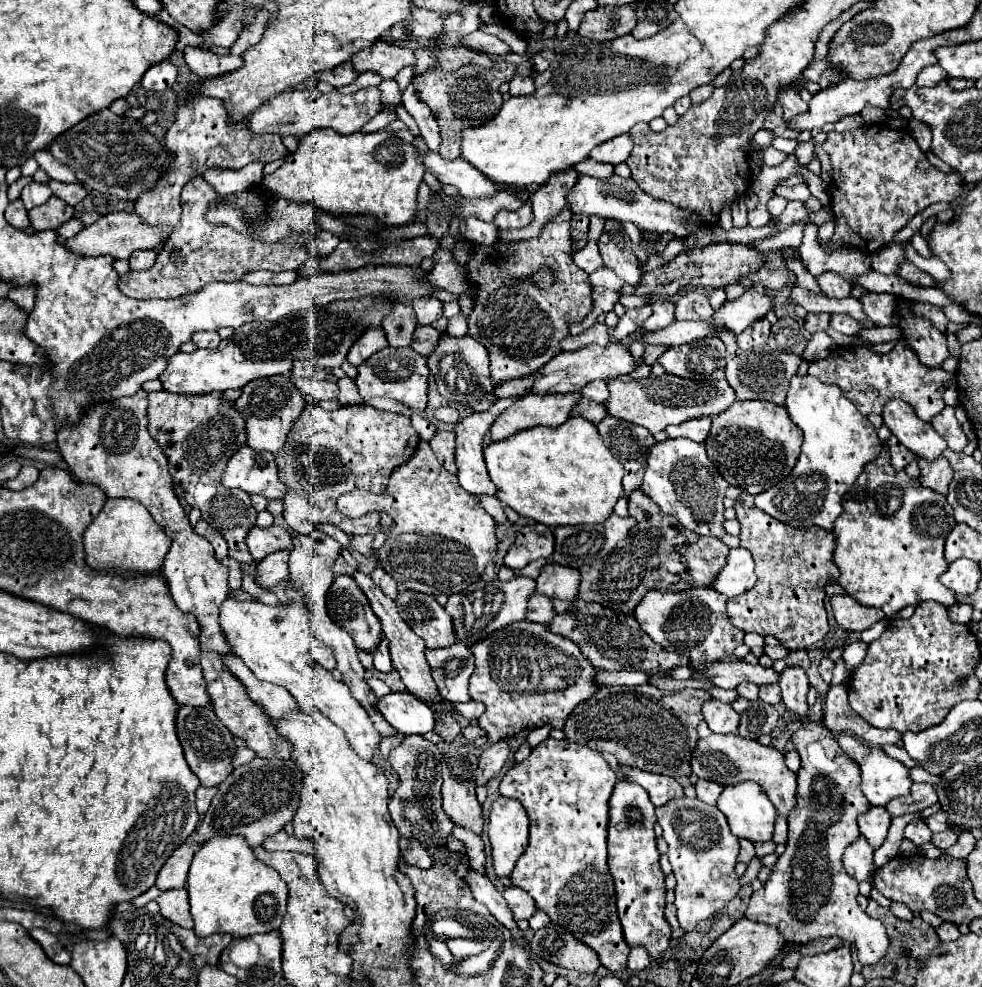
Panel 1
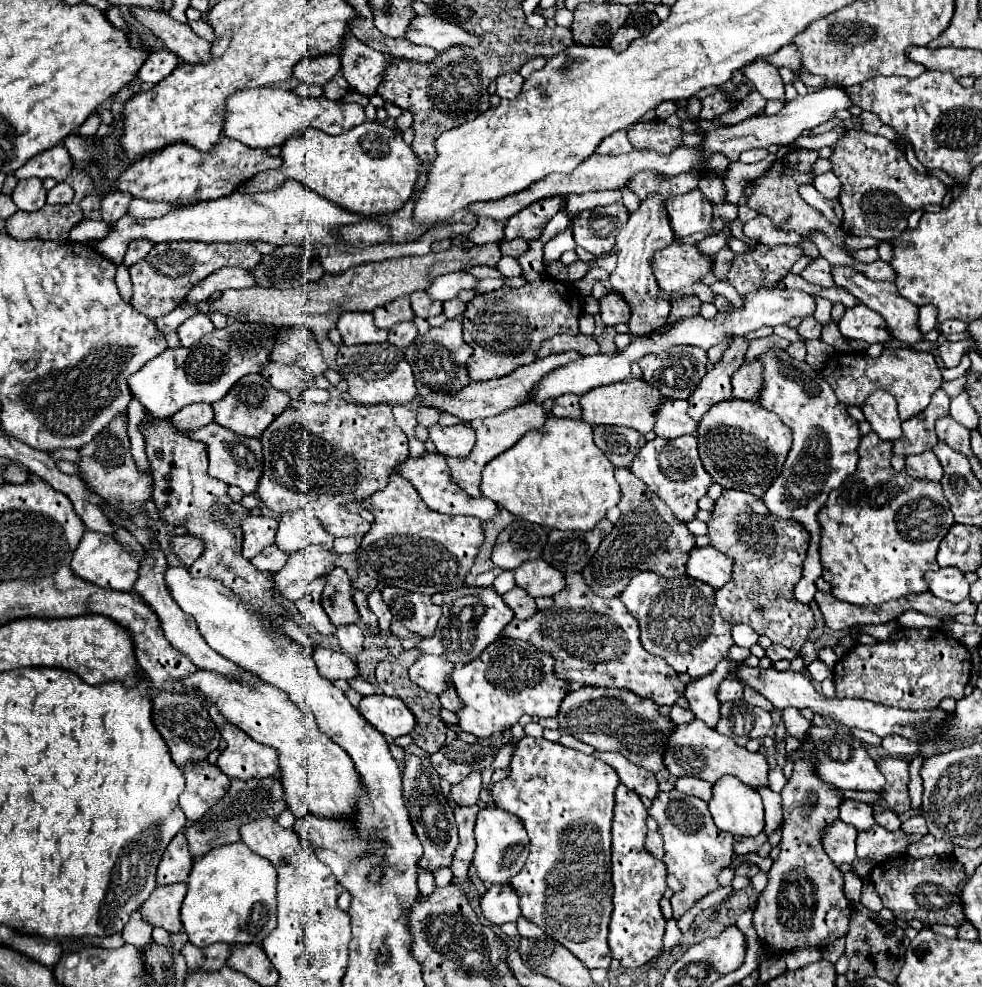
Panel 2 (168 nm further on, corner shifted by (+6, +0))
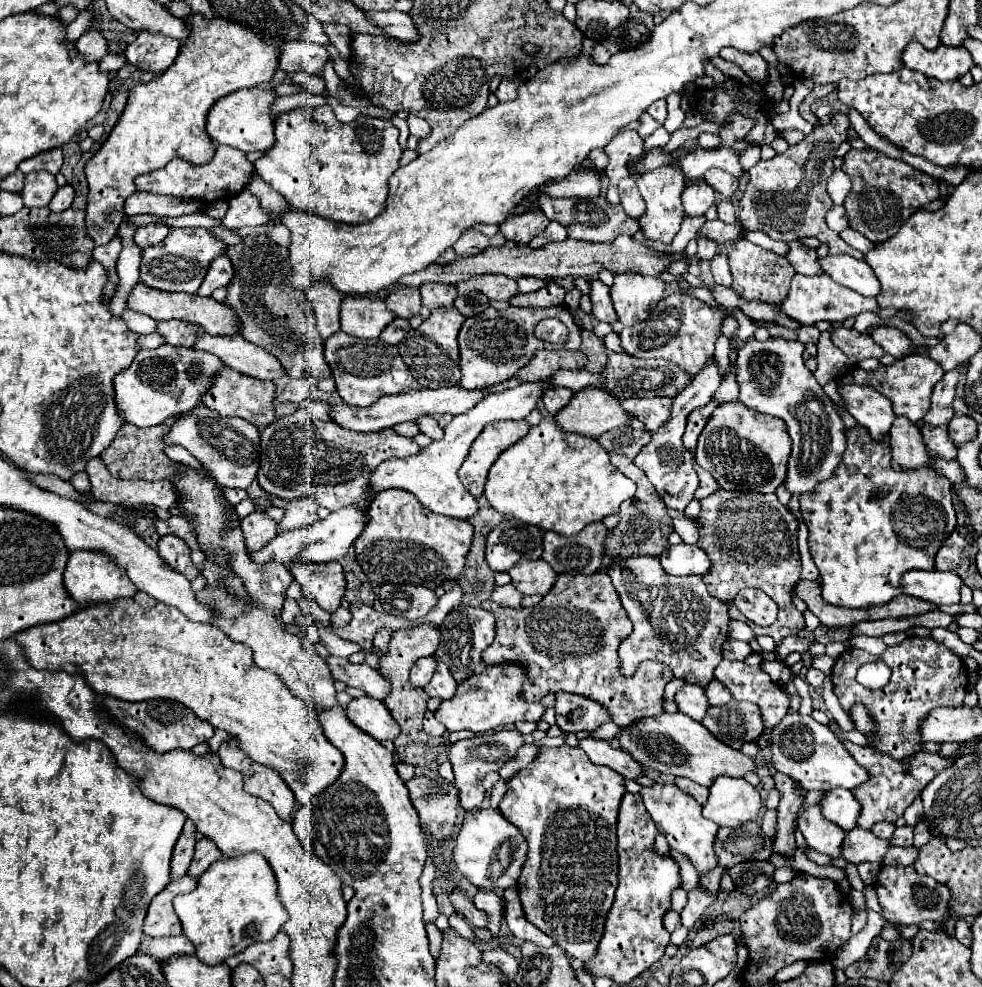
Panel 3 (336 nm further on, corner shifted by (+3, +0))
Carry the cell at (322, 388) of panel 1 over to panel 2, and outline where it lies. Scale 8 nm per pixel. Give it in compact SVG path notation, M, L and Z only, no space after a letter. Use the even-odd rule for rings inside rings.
M265 362L259 370L259 374L277 390L305 390L311 382L311 374L301 370L299 366L287 366L281 362Z

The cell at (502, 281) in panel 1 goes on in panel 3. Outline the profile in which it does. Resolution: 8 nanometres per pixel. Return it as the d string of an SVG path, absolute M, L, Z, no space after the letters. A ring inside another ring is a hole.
M560 304L560 306L550 306L550 308L520 308L520 306L510 306L508 310L494 310L494 308L486 308L484 312L466 318L466 322L460 328L458 334L458 344L460 344L460 356L462 356L462 378L460 378L460 386L466 390L472 388L484 388L484 386L494 386L500 384L508 378L512 378L518 368L522 368L532 354L536 354L536 350L546 348L544 340L538 340L534 336L534 326L542 320L542 318L560 318L570 334L568 340L562 346L552 346L558 350L578 350L582 344L580 338L580 328L576 326L568 306Z

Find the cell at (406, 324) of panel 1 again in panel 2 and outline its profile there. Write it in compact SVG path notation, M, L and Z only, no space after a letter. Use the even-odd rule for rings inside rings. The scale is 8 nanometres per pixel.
M401 296L401 298L395 298L389 304L377 306L377 310L373 310L373 316L375 316L375 324L385 328L385 330L395 326L397 322L405 322L405 320L415 318L409 296Z

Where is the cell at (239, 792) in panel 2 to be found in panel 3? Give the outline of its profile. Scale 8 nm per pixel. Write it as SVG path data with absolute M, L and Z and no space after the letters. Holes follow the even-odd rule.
M210 838L198 840L198 842L196 842L196 854L194 854L194 860L192 860L192 864L190 864L188 874L194 876L194 878L200 876L200 874L202 874L212 862L216 862L220 856L222 856L222 854L220 854L218 846L216 846Z

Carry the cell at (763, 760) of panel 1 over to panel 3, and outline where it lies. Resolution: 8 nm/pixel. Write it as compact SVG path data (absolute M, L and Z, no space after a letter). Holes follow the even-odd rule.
M662 712L652 718L644 718L638 726L628 726L622 728L616 734L616 740L624 752L628 752L636 762L642 766L650 766L654 770L660 770L664 774L672 776L684 776L694 780L700 786L710 788L712 782L726 774L732 778L740 778L748 772L756 772L756 762L754 758L742 754L736 748L724 746L716 736L708 734L702 722L696 722L688 718L686 714L668 714Z

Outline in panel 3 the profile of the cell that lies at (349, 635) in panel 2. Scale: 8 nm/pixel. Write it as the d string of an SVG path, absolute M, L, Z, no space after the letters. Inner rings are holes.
M340 606L340 608L332 614L332 618L330 618L330 622L332 622L334 628L342 628L342 626L346 626L350 620L352 620L352 614L350 614L350 610L348 610L346 606Z

